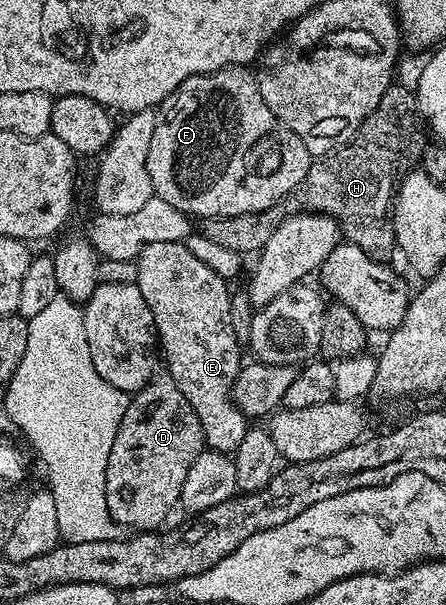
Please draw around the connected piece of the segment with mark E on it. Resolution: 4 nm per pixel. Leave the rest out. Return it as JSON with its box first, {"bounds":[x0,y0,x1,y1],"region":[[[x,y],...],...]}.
{"bounds":[136,242,251,455],"region":[[[184,242],[147,244],[147,248],[143,248],[140,258],[136,259],[136,264],[136,286],[139,288],[139,292],[142,293],[147,308],[151,310],[151,316],[154,317],[156,335],[159,339],[159,350],[162,355],[165,353],[165,362],[169,365],[166,366],[167,372],[171,376],[171,380],[175,380],[175,384],[179,384],[179,392],[183,392],[183,396],[187,396],[187,404],[191,404],[191,408],[195,408],[195,412],[203,424],[203,436],[205,437],[206,447],[211,450],[217,450],[220,454],[232,455],[239,448],[239,444],[243,444],[243,436],[247,436],[251,422],[250,419],[246,418],[244,412],[233,402],[233,385],[243,365],[243,357],[241,358],[243,346],[237,342],[235,329],[231,326],[231,290],[225,287],[228,286],[226,279],[221,278],[215,272],[211,272],[211,268],[207,268],[207,264],[203,264],[203,260],[198,260],[195,256],[191,256],[191,252],[185,246]]]}

